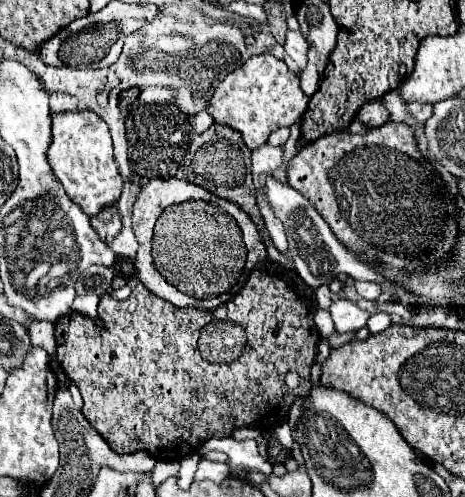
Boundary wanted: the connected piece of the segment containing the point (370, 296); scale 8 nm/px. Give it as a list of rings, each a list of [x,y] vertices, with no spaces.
[[[355,280],[355,287],[358,294],[367,300],[376,300],[382,293],[381,285],[377,283]]]

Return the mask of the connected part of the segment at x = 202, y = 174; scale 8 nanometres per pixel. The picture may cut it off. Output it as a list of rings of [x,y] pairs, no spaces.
[[[212,123],[204,133],[196,135],[190,143],[190,149],[188,149],[188,167],[192,163],[192,183],[200,185],[200,187],[206,187],[206,191],[212,191],[214,195],[224,195],[226,199],[238,203],[252,219],[254,223],[258,223],[258,231],[266,243],[268,257],[273,262],[279,263],[286,269],[294,269],[294,262],[282,255],[272,243],[266,227],[264,227],[264,221],[260,217],[260,211],[256,207],[256,187],[254,187],[254,181],[252,181],[252,171],[250,171],[250,149],[246,147],[246,143],[242,141],[242,135],[238,131],[234,131],[232,127],[226,127],[226,125],[220,125],[220,123]]]

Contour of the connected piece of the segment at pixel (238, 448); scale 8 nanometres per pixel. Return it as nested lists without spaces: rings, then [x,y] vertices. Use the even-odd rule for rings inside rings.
[[[232,437],[208,439],[206,443],[202,443],[198,453],[206,455],[208,451],[214,451],[214,449],[224,451],[230,457],[228,463],[232,469],[254,469],[254,471],[262,471],[266,475],[272,473],[272,463],[268,463],[258,453],[258,445],[254,439],[246,439],[246,441],[236,441]]]

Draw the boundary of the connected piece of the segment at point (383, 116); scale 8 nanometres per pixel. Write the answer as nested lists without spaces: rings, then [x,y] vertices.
[[[378,101],[366,103],[366,107],[362,107],[358,111],[358,115],[356,115],[356,119],[366,123],[368,127],[380,127],[380,125],[384,125],[388,121],[388,117],[390,115],[388,115],[386,107],[382,107],[382,103],[378,103]]]

